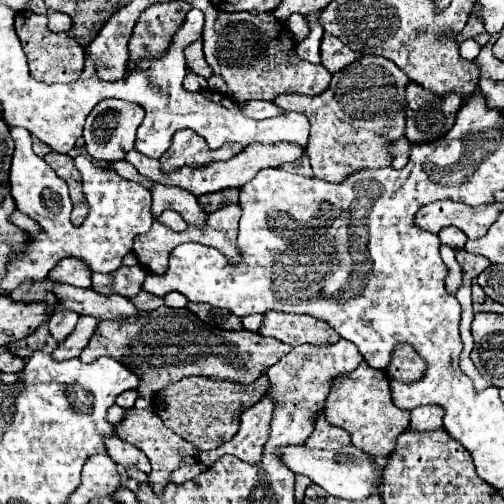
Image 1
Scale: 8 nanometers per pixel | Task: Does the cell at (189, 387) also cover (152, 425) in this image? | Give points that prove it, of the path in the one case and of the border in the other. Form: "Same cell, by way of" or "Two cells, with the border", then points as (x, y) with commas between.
Two cells, with the border (151, 407), (169, 429), (172, 429), (183, 439), (186, 439), (200, 452)

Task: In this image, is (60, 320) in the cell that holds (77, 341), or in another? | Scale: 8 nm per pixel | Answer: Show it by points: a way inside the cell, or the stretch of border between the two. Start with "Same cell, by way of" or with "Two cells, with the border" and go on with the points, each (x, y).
Two cells, with the border (59, 342), (64, 341), (73, 332), (73, 329), (75, 329), (75, 327), (77, 326), (77, 321), (79, 320), (80, 316)

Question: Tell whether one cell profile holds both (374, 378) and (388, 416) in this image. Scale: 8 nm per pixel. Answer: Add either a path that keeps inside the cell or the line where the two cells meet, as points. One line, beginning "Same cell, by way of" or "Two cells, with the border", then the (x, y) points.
Same cell, by way of (375, 399)

